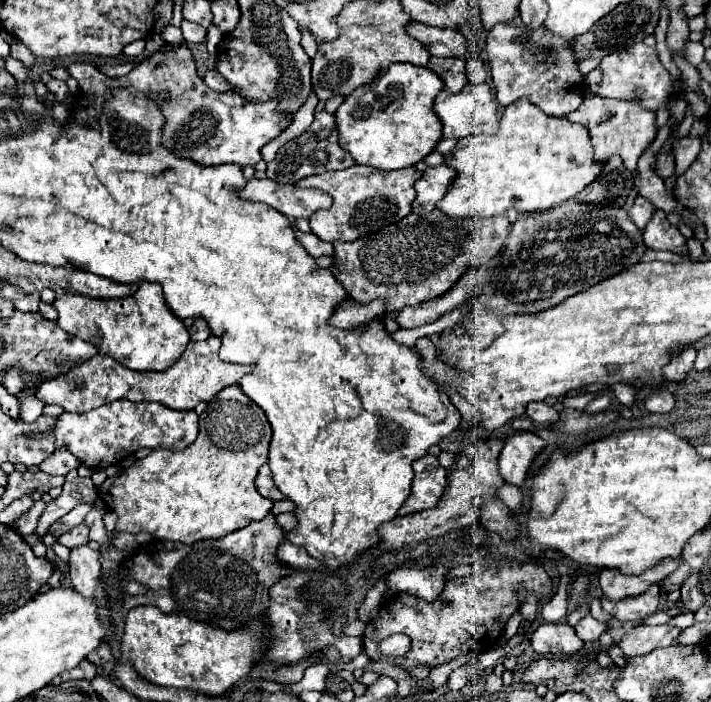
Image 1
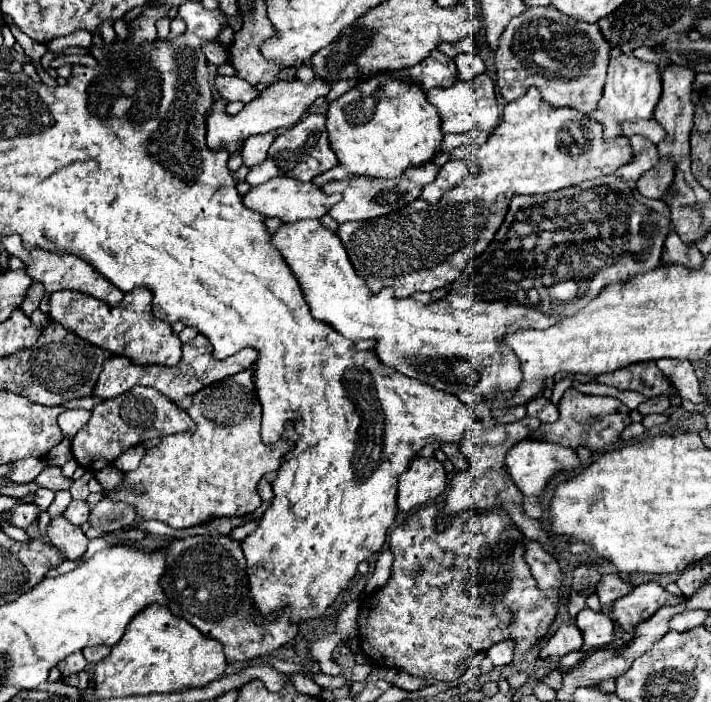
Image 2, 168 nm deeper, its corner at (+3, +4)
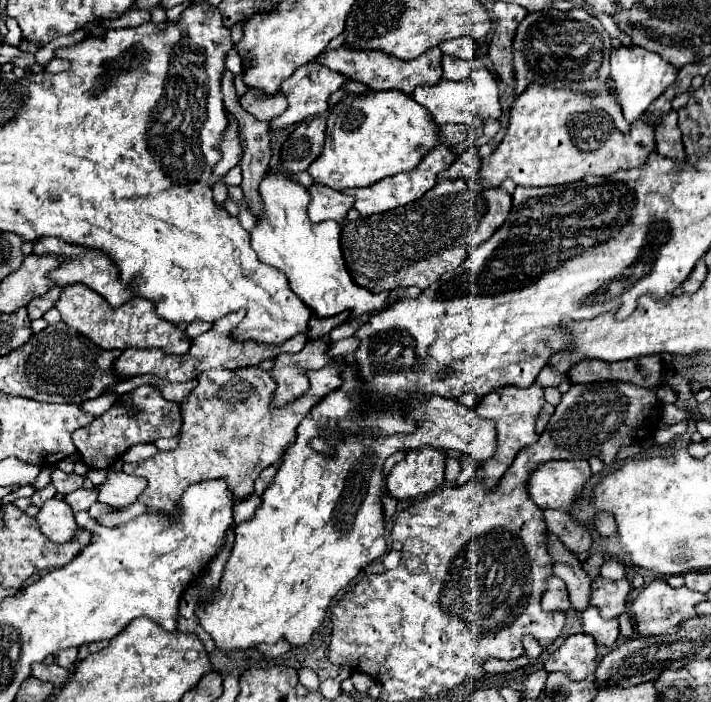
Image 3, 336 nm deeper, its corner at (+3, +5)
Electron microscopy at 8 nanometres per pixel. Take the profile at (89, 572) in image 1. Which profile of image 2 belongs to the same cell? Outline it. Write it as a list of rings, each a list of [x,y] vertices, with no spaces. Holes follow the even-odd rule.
[[[64,516],[52,518],[48,526],[48,536],[50,536],[50,542],[66,556],[66,560],[80,562],[88,546],[88,538],[84,536],[80,526],[70,524]]]

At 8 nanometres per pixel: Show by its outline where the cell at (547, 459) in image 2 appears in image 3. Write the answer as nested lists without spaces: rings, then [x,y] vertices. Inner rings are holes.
[[[548,461],[546,465],[538,467],[538,471],[530,475],[528,493],[540,509],[560,509],[568,513],[572,511],[572,505],[582,495],[586,481],[590,477],[592,477],[592,471],[590,471],[588,461]]]

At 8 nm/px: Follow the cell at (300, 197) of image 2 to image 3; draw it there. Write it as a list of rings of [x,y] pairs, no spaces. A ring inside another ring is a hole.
[[[312,185],[310,195],[312,195],[312,201],[308,207],[308,217],[314,223],[322,223],[330,219],[336,223],[344,223],[348,211],[354,205],[354,197],[344,195],[326,185]]]

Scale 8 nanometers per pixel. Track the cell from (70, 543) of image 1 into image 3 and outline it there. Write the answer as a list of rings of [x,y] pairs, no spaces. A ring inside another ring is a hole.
[[[98,487],[94,489],[76,489],[74,493],[68,493],[64,501],[72,507],[72,511],[88,511],[92,503],[96,503]]]

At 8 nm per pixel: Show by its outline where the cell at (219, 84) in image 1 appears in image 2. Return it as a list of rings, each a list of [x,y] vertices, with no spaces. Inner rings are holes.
[[[216,76],[214,86],[218,88],[220,96],[234,102],[234,100],[242,100],[244,104],[254,100],[254,96],[258,96],[258,92],[254,90],[252,84],[248,84],[246,80],[238,78],[238,76]]]

